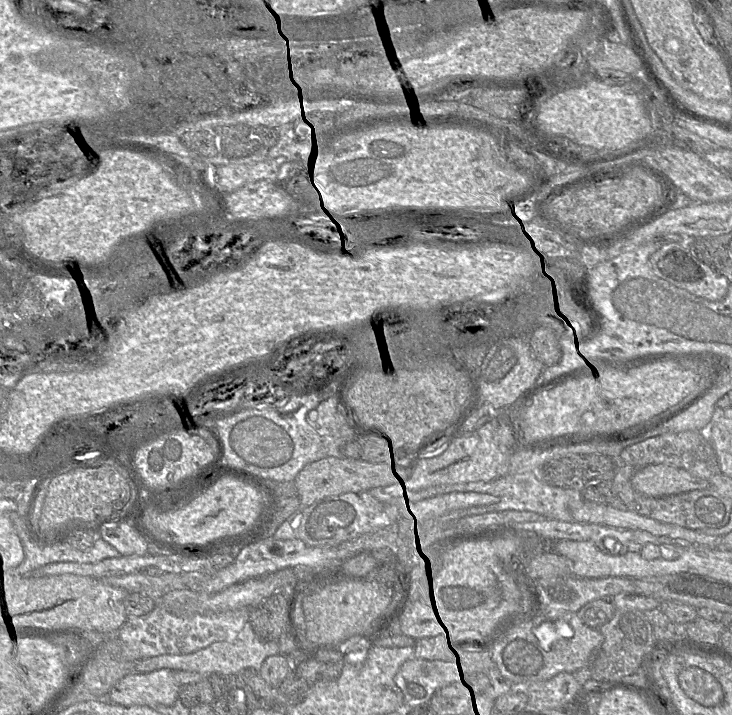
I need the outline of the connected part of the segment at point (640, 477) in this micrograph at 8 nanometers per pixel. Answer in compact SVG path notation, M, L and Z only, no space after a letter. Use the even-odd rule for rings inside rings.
M649 464L636 469L631 484L639 493L652 497L670 496L709 486L706 479L669 464Z

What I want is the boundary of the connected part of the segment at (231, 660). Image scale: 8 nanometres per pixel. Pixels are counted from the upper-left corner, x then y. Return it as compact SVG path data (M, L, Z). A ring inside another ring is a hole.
M247 622L233 643L217 642L209 647L183 657L157 656L135 664L135 673L150 673L157 670L197 672L202 675L221 674L233 676L240 672L259 671L263 662L279 654L277 641L262 641Z

